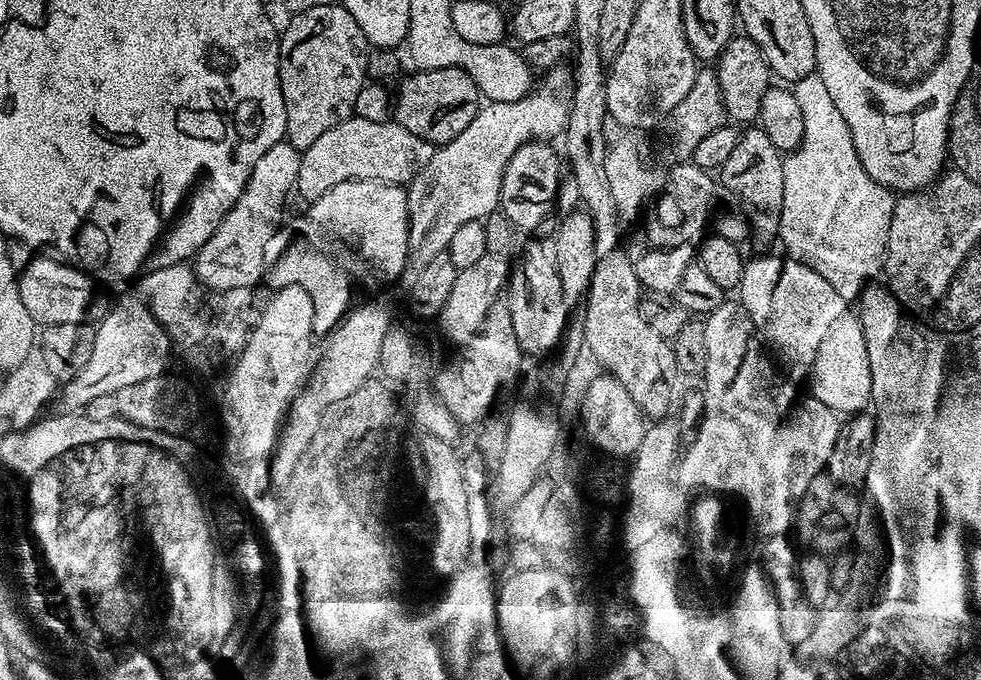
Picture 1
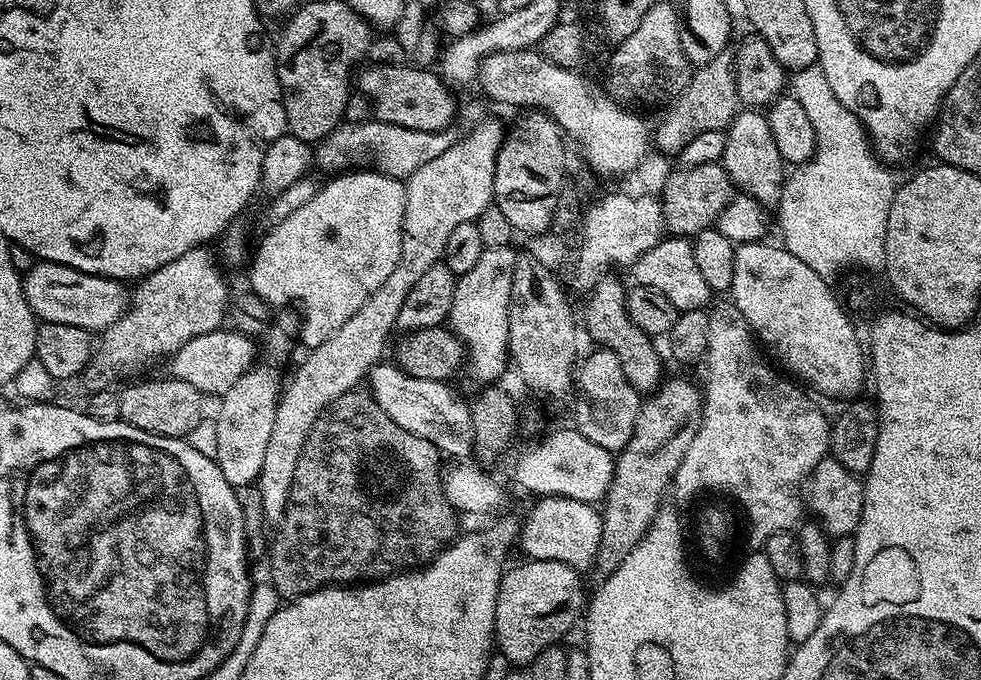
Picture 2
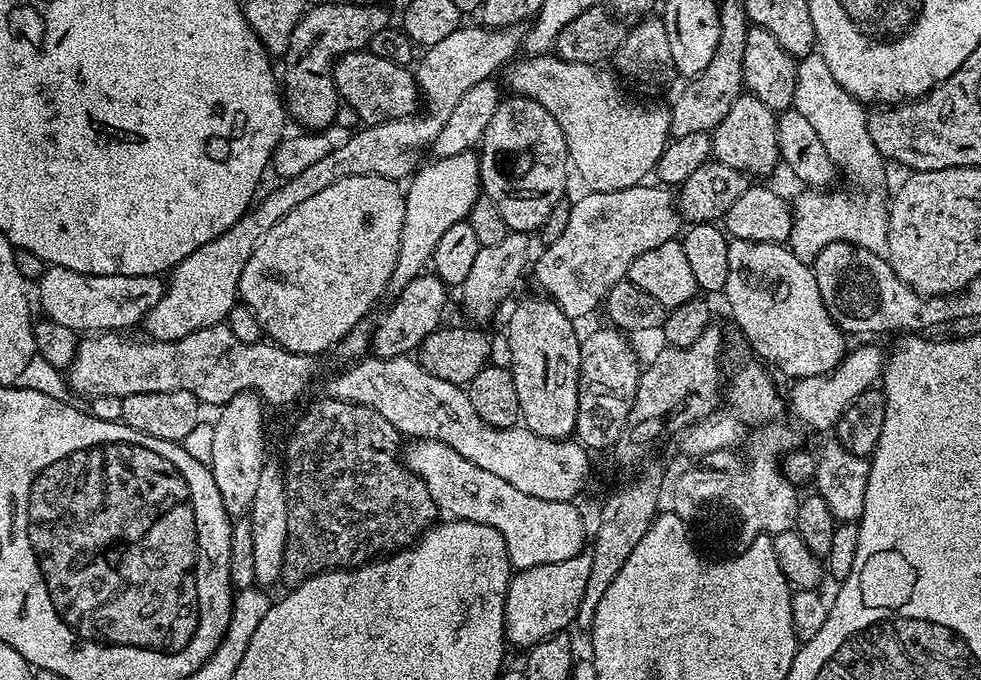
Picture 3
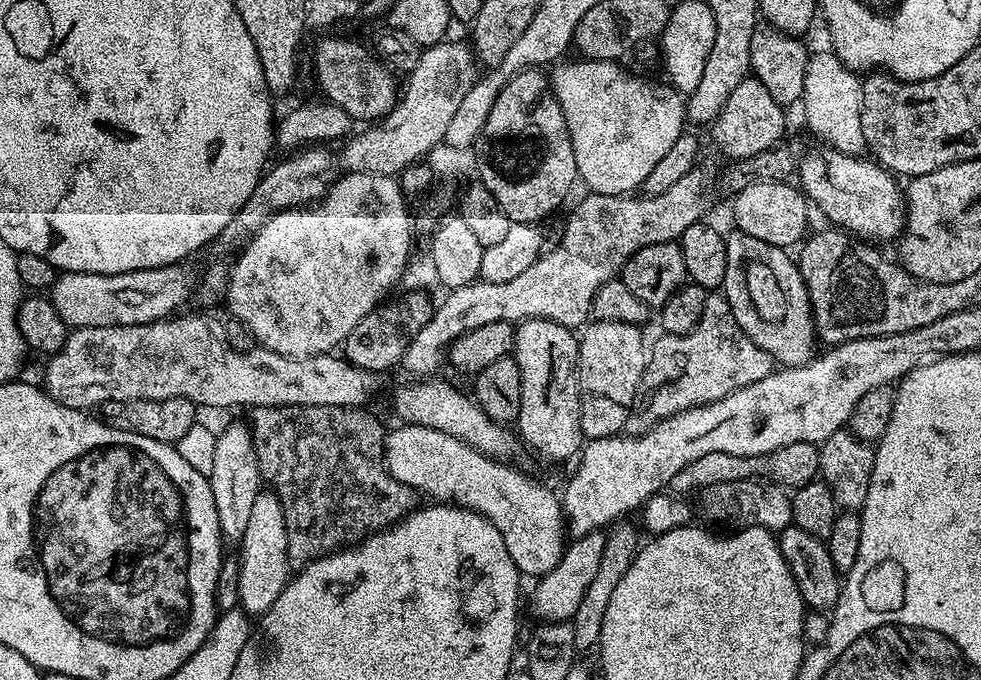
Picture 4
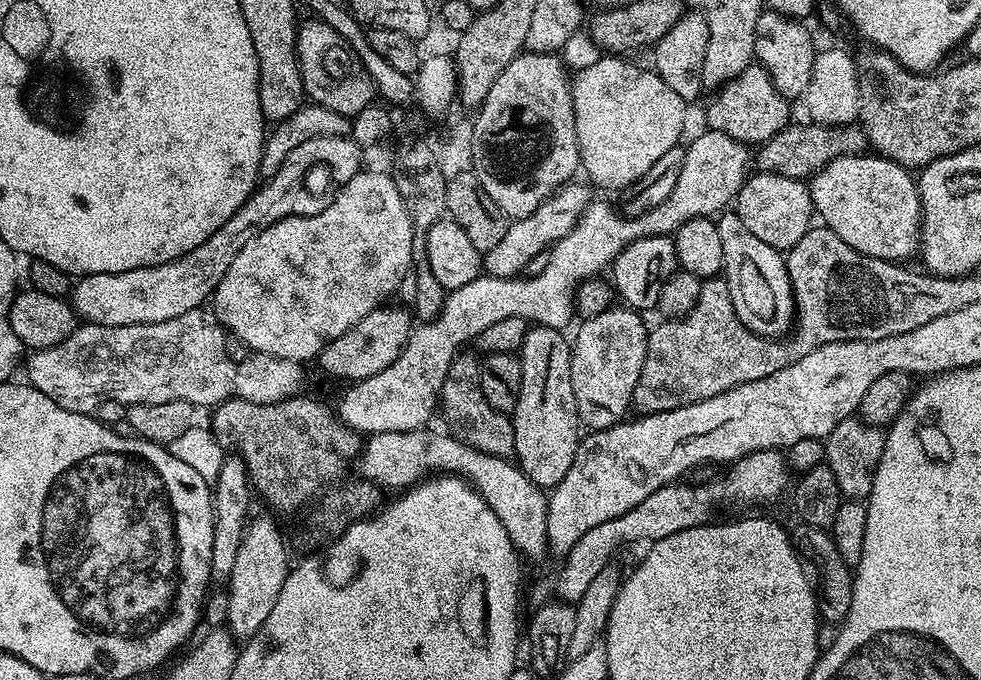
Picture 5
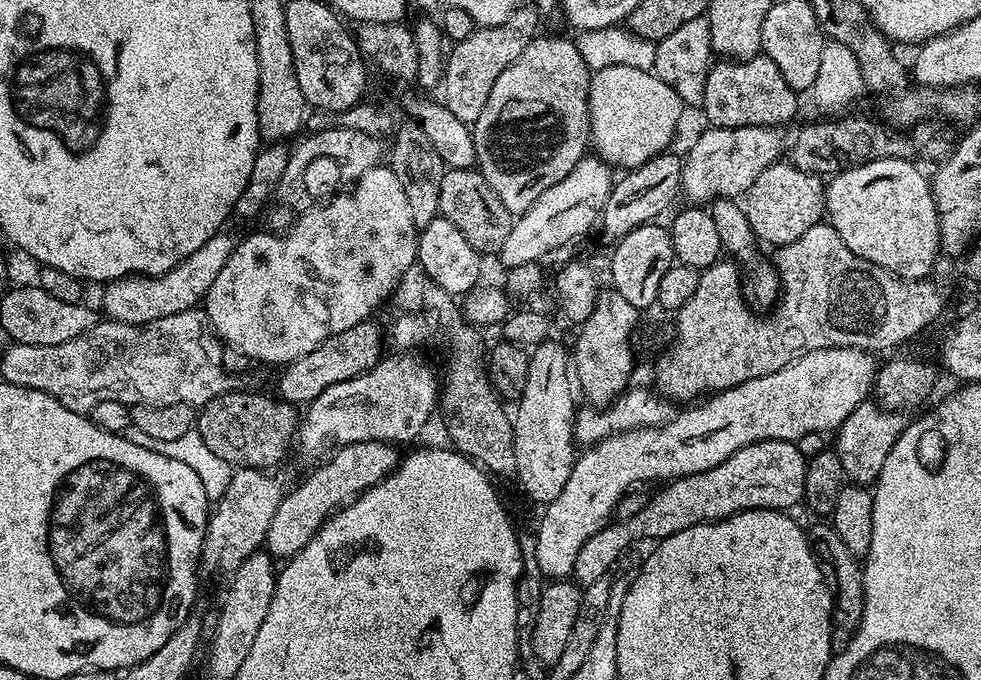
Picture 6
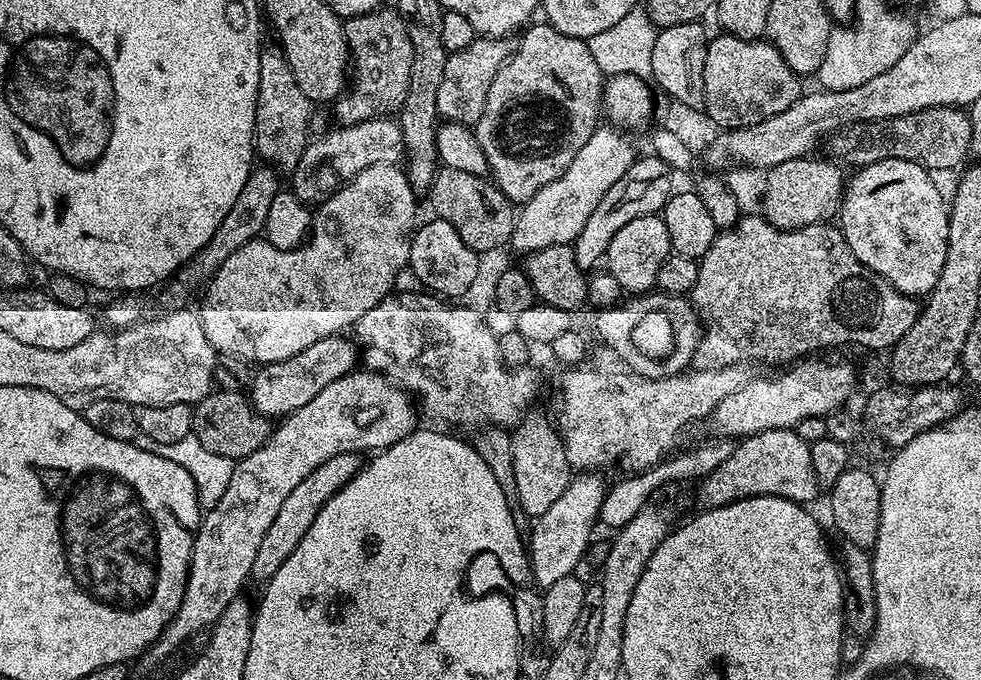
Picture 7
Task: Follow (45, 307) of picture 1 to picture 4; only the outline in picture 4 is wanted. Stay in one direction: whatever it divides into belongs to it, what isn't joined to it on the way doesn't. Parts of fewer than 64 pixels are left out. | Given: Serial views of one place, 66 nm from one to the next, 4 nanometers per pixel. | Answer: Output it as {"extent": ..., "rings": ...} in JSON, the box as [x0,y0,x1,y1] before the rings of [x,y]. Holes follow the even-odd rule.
{"extent":[50,262,196,329],"rings":[[[192,262],[167,264],[150,270],[126,274],[90,274],[60,272],[50,289],[54,310],[68,323],[69,329],[90,326],[138,326],[167,320],[192,296],[196,288],[196,268]]]}

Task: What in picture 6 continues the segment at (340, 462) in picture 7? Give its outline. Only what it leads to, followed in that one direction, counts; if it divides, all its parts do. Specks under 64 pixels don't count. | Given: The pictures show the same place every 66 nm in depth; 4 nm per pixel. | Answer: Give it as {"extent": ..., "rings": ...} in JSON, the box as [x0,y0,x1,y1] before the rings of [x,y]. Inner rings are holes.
{"extent":[264,440,402,558],"rings":[[[377,440],[339,445],[331,453],[333,456],[325,464],[318,465],[293,492],[285,491],[278,510],[274,510],[270,530],[264,539],[267,553],[273,558],[291,558],[296,552],[301,552],[308,539],[324,525],[331,513],[373,484],[381,483],[385,476],[395,470],[402,459],[401,453],[396,452],[399,452],[397,445]]]}

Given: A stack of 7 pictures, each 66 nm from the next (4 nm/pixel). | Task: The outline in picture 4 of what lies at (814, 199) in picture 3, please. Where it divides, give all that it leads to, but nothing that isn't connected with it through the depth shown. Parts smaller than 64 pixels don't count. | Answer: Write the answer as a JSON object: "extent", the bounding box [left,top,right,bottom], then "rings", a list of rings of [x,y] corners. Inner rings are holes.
{"extent":[802,51,865,156],"rings":[[[813,51],[806,66],[806,86],[802,97],[804,120],[808,128],[829,148],[837,148],[847,156],[860,156],[865,151],[862,138],[862,90],[861,77],[846,68],[835,52]]]}

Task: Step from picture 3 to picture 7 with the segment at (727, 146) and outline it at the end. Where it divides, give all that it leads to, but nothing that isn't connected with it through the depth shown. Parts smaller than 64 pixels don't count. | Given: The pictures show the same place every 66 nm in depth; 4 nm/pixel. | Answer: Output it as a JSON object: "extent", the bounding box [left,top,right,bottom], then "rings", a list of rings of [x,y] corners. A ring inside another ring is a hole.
{"extent":[704,34,802,130],"rings":[[[727,34],[713,35],[706,50],[706,70],[704,71],[704,107],[710,119],[720,130],[729,128],[749,128],[766,118],[774,118],[774,114],[782,114],[782,110],[790,110],[794,102],[802,95],[801,77],[786,66],[786,60],[778,50],[769,44],[767,39],[743,40]]]}

